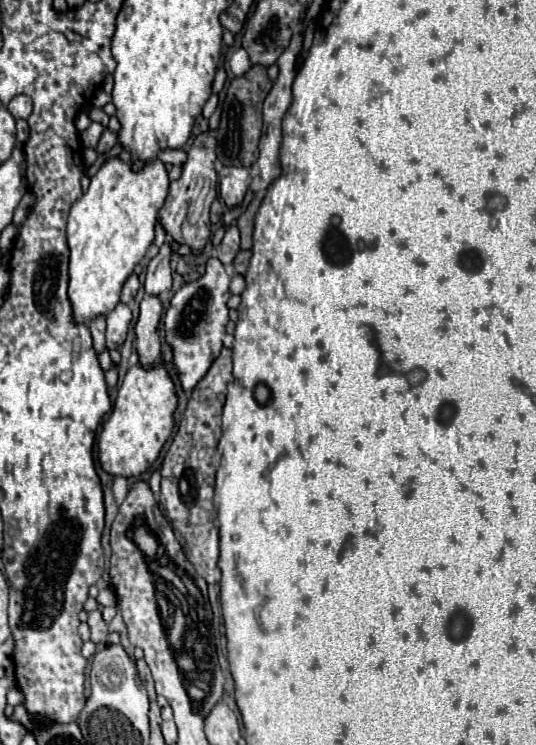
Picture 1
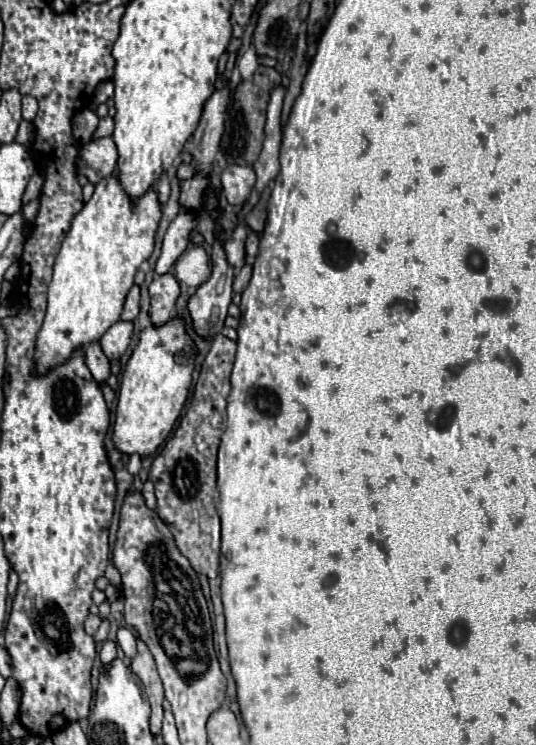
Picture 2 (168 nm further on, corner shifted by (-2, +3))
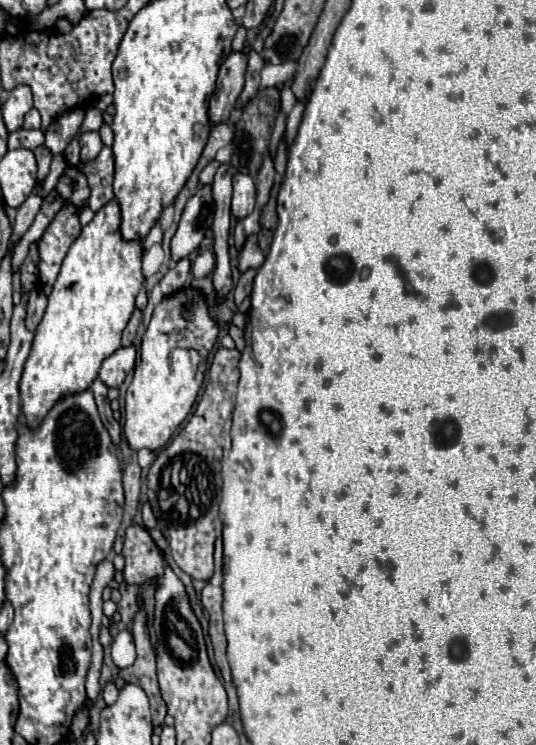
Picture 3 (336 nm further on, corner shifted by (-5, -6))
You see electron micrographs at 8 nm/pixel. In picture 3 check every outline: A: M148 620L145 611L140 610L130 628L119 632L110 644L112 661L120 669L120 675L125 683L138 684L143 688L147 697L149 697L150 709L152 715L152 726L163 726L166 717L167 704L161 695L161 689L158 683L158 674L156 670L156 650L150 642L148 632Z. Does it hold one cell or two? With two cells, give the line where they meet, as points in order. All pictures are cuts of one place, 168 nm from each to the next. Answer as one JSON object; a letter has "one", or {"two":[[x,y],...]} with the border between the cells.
{"A":{"two":[[130,628],[129,631],[132,635],[136,657],[131,665],[120,669]]}}

